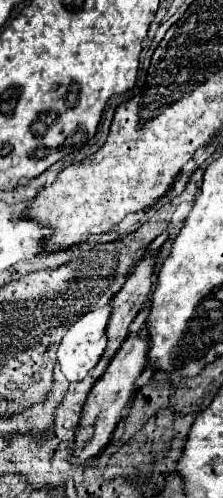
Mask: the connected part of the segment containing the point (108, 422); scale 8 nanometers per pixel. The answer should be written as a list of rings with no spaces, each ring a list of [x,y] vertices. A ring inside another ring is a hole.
[[[141,328],[139,334],[131,334],[123,342],[119,352],[109,362],[103,378],[99,382],[95,382],[93,390],[87,396],[87,402],[85,402],[85,408],[83,408],[83,414],[81,414],[81,424],[77,426],[79,430],[77,430],[75,444],[73,444],[73,456],[69,460],[75,466],[85,466],[93,456],[97,456],[105,448],[111,432],[115,430],[117,422],[121,420],[121,408],[129,402],[129,398],[135,390],[133,388],[135,378],[139,378],[139,374],[145,370],[147,346],[149,346],[149,336],[147,336],[147,330]]]

